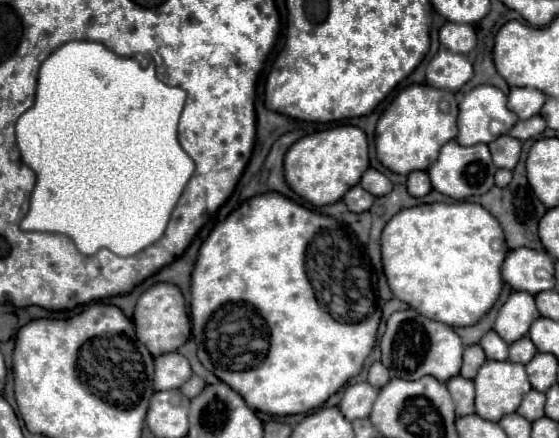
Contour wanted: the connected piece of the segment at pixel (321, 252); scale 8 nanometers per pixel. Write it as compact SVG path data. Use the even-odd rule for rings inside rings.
M265 192L245 200L237 210L233 210L211 230L207 240L199 248L199 256L191 274L191 322L193 322L193 340L199 346L199 360L205 368L209 368L219 380L229 384L235 392L243 396L249 408L261 410L275 416L291 416L305 414L313 408L319 408L331 394L335 394L349 378L357 376L363 368L365 358L371 354L377 338L377 328L381 320L379 298L371 288L365 246L355 242L349 228L331 216L313 212L279 192Z

